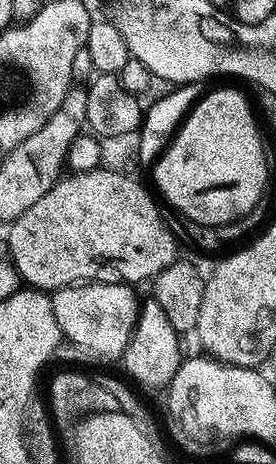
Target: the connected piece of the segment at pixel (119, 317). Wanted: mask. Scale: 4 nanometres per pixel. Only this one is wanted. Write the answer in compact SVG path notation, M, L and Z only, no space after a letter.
M84 282L70 284L67 288L56 288L50 293L53 314L57 318L57 326L63 331L68 341L72 340L79 348L88 348L99 356L122 357L127 348L129 338L135 329L141 307L140 297L135 297L136 289L129 284L97 284Z

